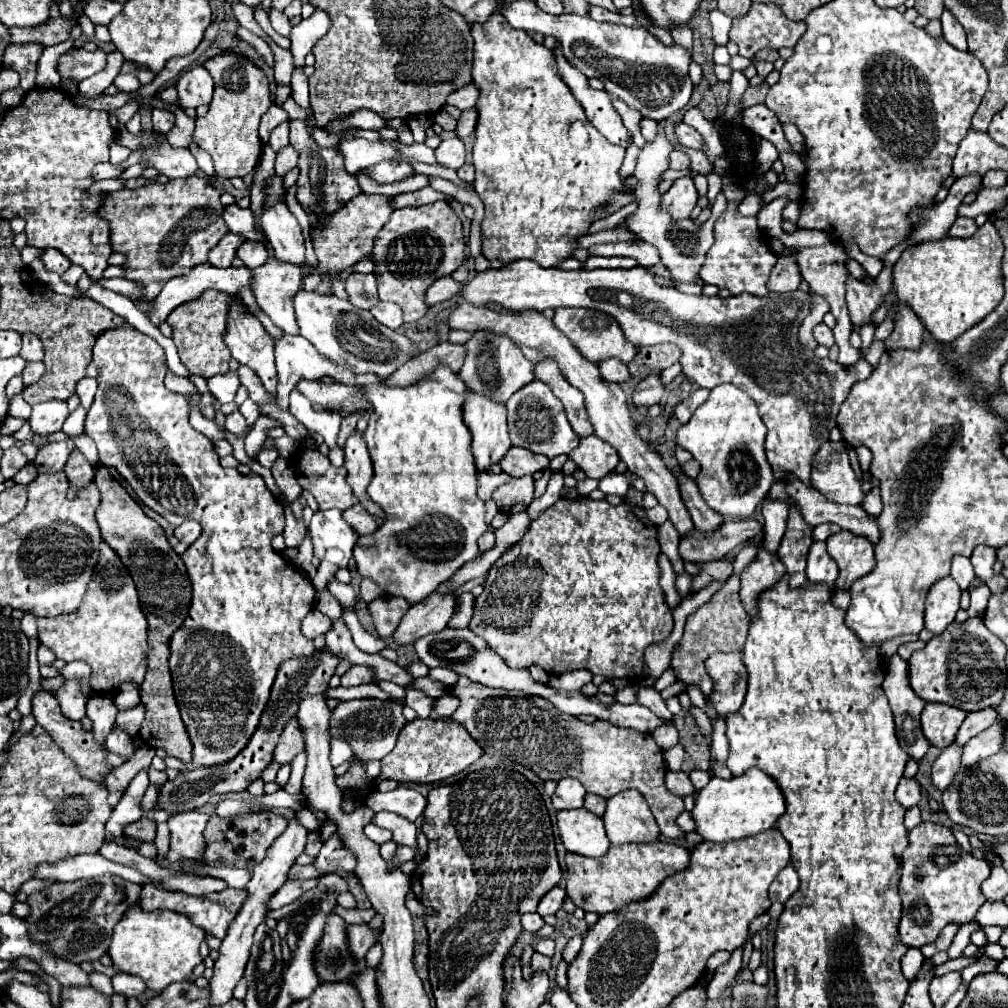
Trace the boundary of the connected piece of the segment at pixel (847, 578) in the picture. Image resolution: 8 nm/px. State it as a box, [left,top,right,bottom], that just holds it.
[826,530,876,590]

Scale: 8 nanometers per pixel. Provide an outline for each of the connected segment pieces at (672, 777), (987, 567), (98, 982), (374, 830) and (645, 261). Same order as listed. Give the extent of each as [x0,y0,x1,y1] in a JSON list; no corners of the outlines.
[[664,770,694,796],[970,546,996,578],[90,972,114,996],[366,824,392,844],[590,242,660,266]]

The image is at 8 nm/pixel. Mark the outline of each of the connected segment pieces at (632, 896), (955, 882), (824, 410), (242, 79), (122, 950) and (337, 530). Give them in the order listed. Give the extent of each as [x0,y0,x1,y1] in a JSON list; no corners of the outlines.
[[566,842,690,916],[898,822,990,948],[426,260,874,488],[194,54,270,178],[108,904,206,992],[310,508,360,590]]

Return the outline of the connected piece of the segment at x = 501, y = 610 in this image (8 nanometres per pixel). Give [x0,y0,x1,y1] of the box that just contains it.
[470,498,672,680]

